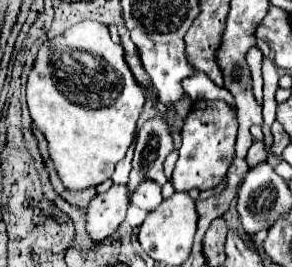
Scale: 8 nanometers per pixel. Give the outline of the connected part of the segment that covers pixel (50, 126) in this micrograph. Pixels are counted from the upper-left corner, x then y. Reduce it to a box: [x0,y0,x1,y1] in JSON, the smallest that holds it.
[27,21,145,189]

